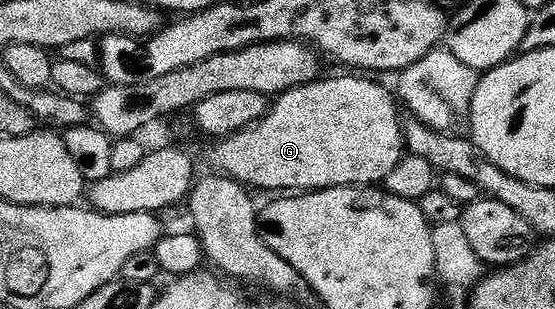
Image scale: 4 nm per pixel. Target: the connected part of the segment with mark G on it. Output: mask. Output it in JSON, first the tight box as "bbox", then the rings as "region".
{"bbox":[211,73,405,193],"region":[[[343,73],[340,79],[320,77],[304,87],[282,92],[265,117],[242,131],[220,138],[214,144],[215,152],[211,155],[215,162],[214,170],[236,179],[248,189],[260,187],[263,191],[275,191],[271,193],[306,193],[324,191],[330,187],[362,189],[368,185],[382,184],[405,154],[404,120],[399,119],[400,104],[396,96],[392,92],[391,96],[381,84],[371,79],[374,78]]]}

